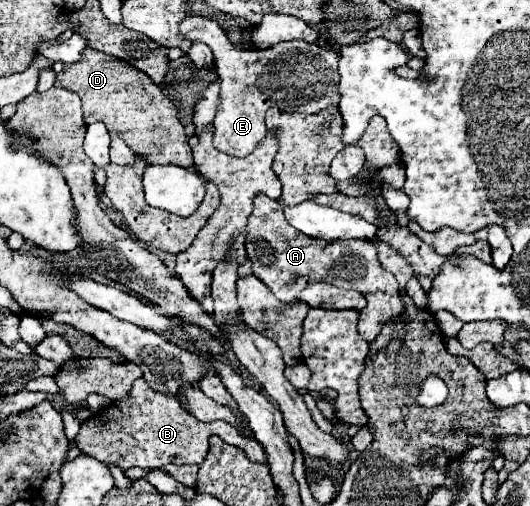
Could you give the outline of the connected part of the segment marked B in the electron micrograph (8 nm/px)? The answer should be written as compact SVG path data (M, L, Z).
M140 377L134 381L128 397L112 401L110 407L82 423L76 443L82 453L106 463L116 463L122 469L156 469L166 463L202 463L208 455L210 435L216 435L214 423L198 421L182 409L176 397L154 391L146 379Z

